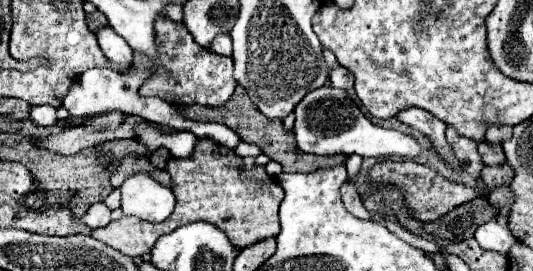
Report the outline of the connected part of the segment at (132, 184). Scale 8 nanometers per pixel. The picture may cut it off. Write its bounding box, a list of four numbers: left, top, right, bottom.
[122,174,176,222]

